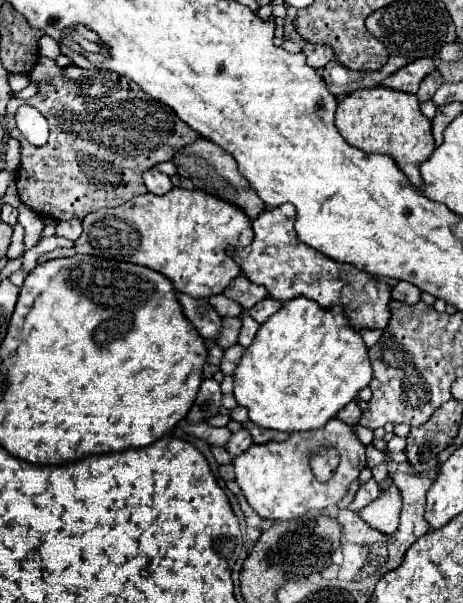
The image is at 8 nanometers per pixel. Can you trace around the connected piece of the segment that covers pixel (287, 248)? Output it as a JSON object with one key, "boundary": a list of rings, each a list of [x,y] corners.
{"boundary":[[[280,205],[266,209],[252,223],[254,241],[250,247],[228,249],[228,255],[238,261],[242,273],[256,285],[266,287],[268,295],[278,301],[290,301],[294,297],[306,297],[316,301],[322,309],[340,305],[348,317],[352,329],[384,329],[390,321],[390,287],[370,273],[356,269],[354,265],[336,263],[330,257],[304,245],[294,231],[296,211],[292,205]]]}

